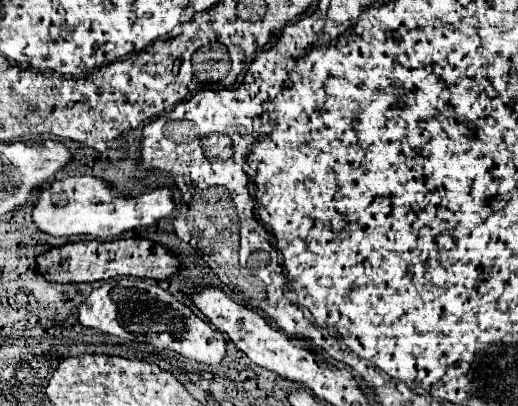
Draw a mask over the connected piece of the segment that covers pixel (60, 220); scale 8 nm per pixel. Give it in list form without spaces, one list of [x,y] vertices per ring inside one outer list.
[[[89,175],[81,177],[65,177],[55,179],[47,187],[43,187],[39,199],[33,205],[33,223],[39,231],[53,237],[71,237],[71,235],[89,235],[93,239],[105,241],[109,237],[117,237],[135,227],[147,227],[157,223],[161,217],[171,215],[175,203],[171,199],[171,191],[167,187],[153,189],[147,195],[139,195],[133,199],[123,199],[115,195],[115,187],[105,181]]]

